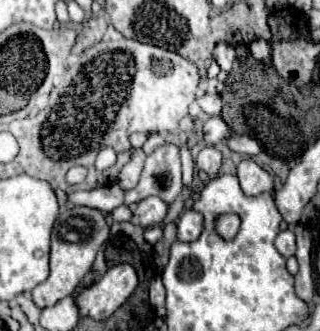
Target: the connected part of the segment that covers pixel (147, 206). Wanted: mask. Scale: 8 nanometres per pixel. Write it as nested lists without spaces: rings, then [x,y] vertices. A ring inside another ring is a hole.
[[[146,197],[134,207],[134,223],[142,227],[152,227],[162,223],[164,215],[168,211],[168,203],[162,203],[158,197]]]

